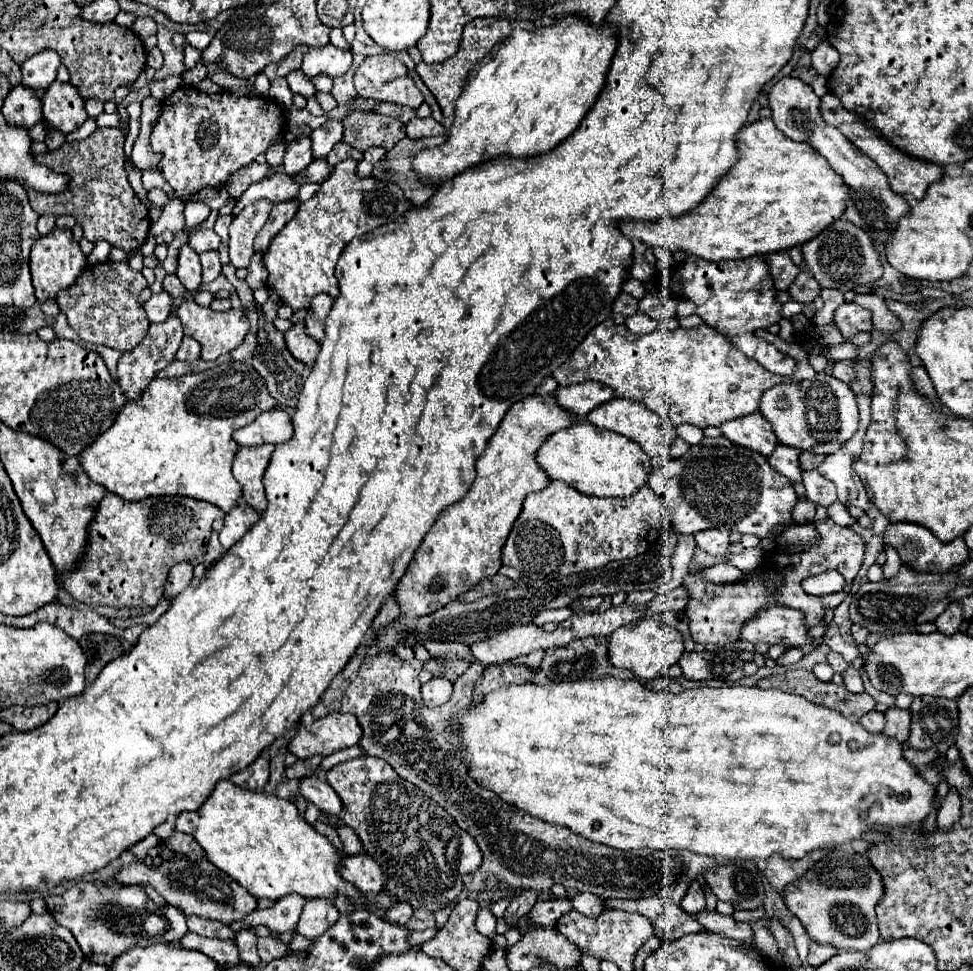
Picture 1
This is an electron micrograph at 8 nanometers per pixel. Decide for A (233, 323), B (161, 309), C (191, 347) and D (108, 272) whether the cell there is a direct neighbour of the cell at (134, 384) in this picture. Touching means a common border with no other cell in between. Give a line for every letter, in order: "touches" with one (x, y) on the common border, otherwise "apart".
A: touches (180, 322)
B: touches (162, 321)
C: touches (178, 347)
D: touches (140, 341)

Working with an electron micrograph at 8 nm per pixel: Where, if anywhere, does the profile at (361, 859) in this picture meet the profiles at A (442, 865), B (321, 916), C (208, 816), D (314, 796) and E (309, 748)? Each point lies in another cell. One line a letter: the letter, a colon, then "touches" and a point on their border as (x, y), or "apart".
A: touches (378, 864)
B: apart
C: touches (344, 879)
D: apart
E: apart

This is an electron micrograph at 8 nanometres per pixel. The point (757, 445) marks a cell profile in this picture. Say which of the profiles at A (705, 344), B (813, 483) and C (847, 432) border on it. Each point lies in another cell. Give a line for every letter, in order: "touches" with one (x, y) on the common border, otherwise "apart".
A: touches (738, 416)
B: apart
C: touches (771, 426)

